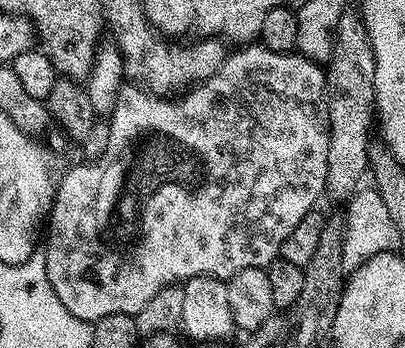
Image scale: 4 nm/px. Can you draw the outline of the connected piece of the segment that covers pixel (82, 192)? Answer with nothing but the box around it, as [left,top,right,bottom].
[42,45,329,324]

